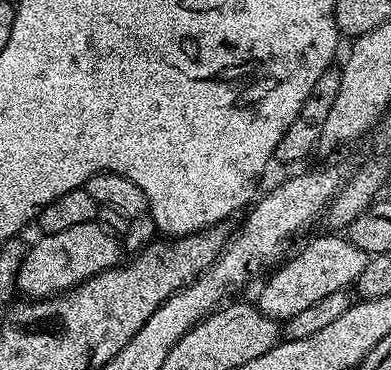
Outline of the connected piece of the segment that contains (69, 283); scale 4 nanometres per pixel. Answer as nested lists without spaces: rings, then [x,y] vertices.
[[[94,220],[87,224],[75,224],[75,228],[66,228],[58,234],[38,237],[34,246],[25,251],[25,258],[17,273],[16,289],[21,290],[29,300],[48,300],[58,294],[67,294],[82,286],[89,278],[112,270],[122,261],[123,246],[118,235],[107,232]]]

